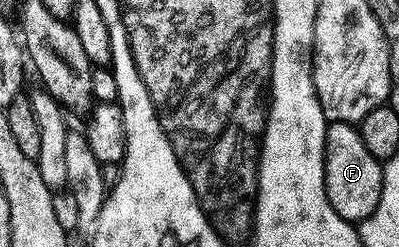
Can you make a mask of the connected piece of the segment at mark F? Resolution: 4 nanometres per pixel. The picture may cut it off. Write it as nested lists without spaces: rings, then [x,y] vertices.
[[[342,121],[328,122],[325,130],[325,190],[331,207],[335,207],[344,221],[360,223],[366,221],[379,207],[379,195],[383,191],[382,162],[367,151],[360,128]]]

